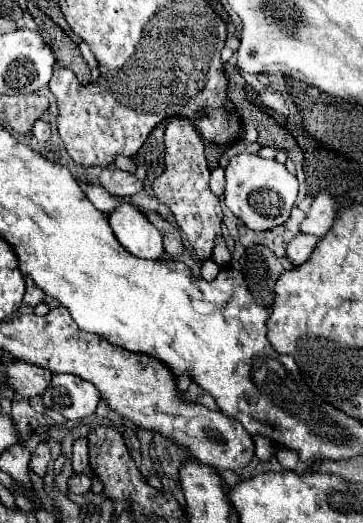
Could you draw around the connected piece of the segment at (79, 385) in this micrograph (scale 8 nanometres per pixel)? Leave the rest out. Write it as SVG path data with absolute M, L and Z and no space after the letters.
M52 375L48 389L42 395L42 401L48 409L58 411L68 421L90 417L100 401L96 387L76 375Z

